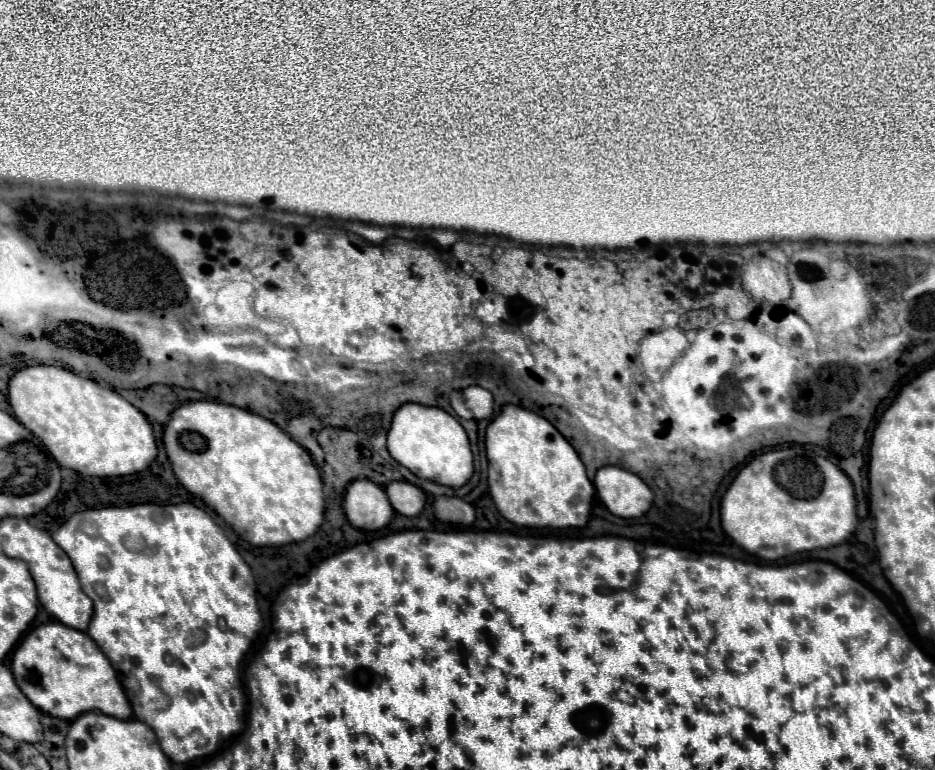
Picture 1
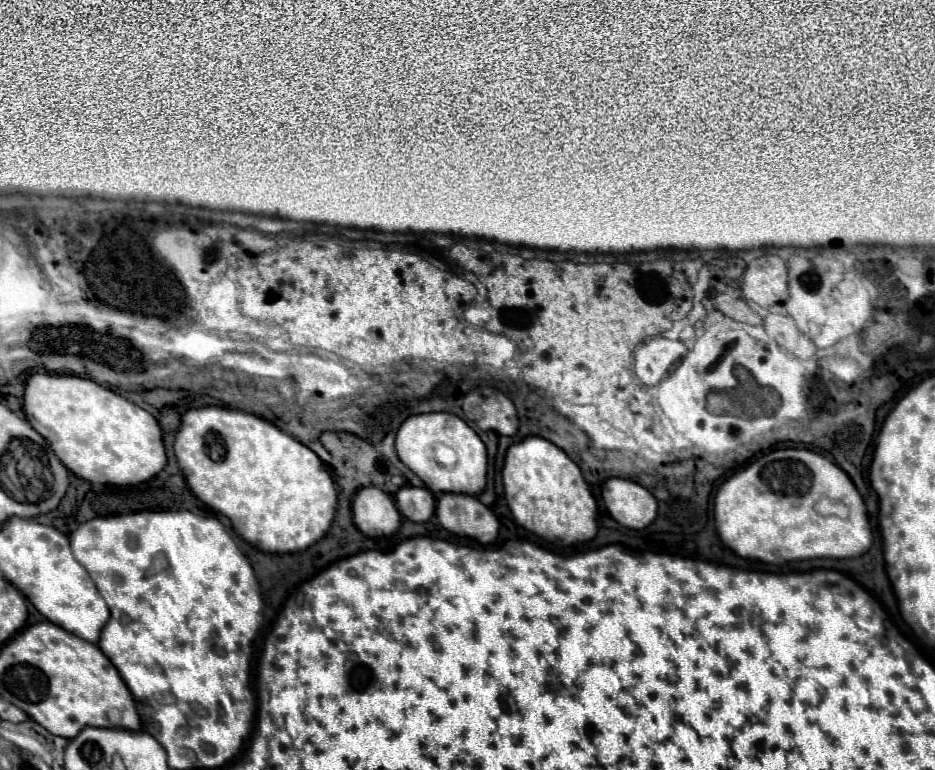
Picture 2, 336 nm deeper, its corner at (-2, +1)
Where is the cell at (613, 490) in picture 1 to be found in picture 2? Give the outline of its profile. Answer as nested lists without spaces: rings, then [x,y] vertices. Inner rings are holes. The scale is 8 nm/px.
[[[608,479],[602,487],[602,499],[610,515],[628,529],[648,527],[658,513],[654,495],[628,479]]]

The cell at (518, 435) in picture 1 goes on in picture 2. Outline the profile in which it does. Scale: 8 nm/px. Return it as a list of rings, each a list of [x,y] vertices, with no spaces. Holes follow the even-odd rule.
[[[526,437],[510,445],[502,469],[504,497],[514,519],[546,541],[584,543],[596,537],[598,507],[580,467],[554,443],[542,437]]]

